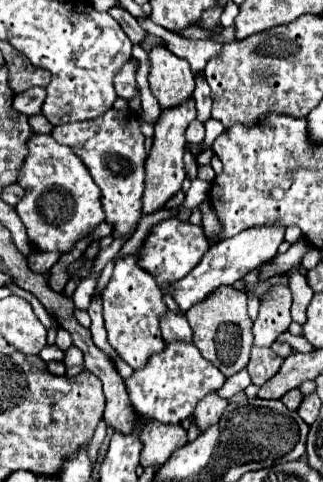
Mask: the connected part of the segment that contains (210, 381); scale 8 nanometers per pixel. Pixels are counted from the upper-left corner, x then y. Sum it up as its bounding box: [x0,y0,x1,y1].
[125,343,225,423]

